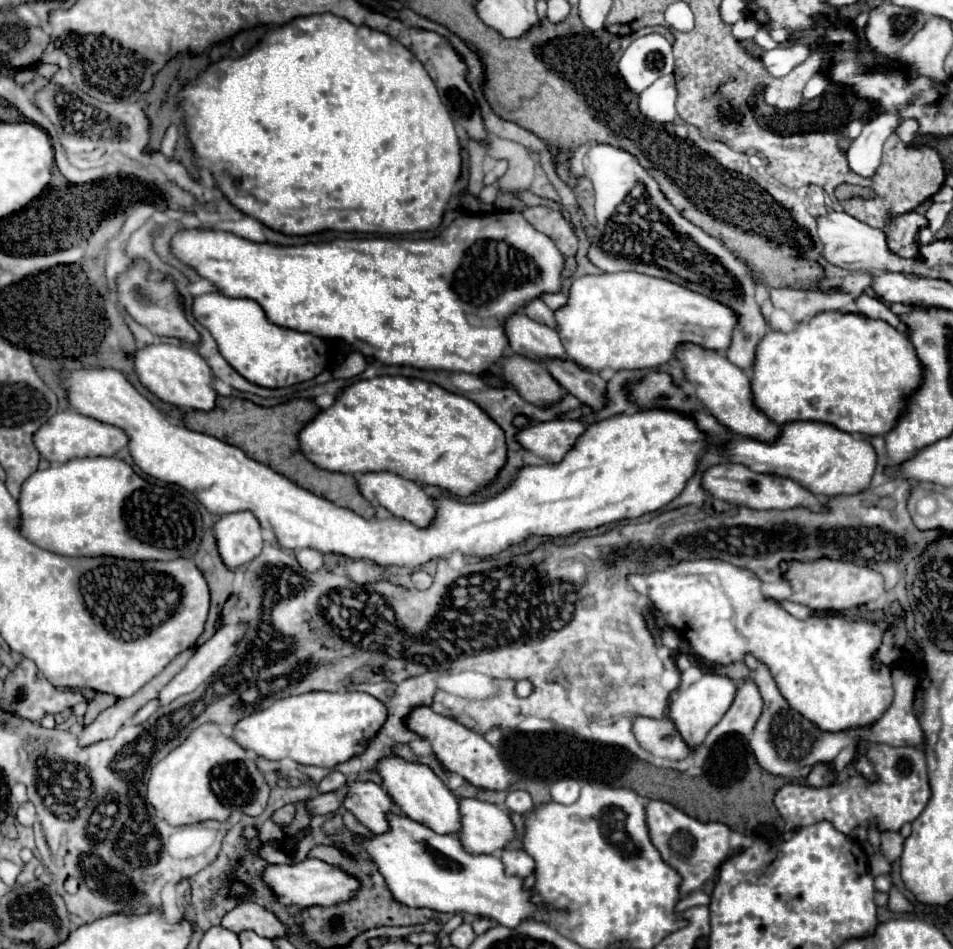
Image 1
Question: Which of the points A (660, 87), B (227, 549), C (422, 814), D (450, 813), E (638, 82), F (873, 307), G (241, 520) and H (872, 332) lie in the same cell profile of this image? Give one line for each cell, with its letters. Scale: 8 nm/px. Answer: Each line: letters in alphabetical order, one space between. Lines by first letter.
A
B G
C D
E
F
H

